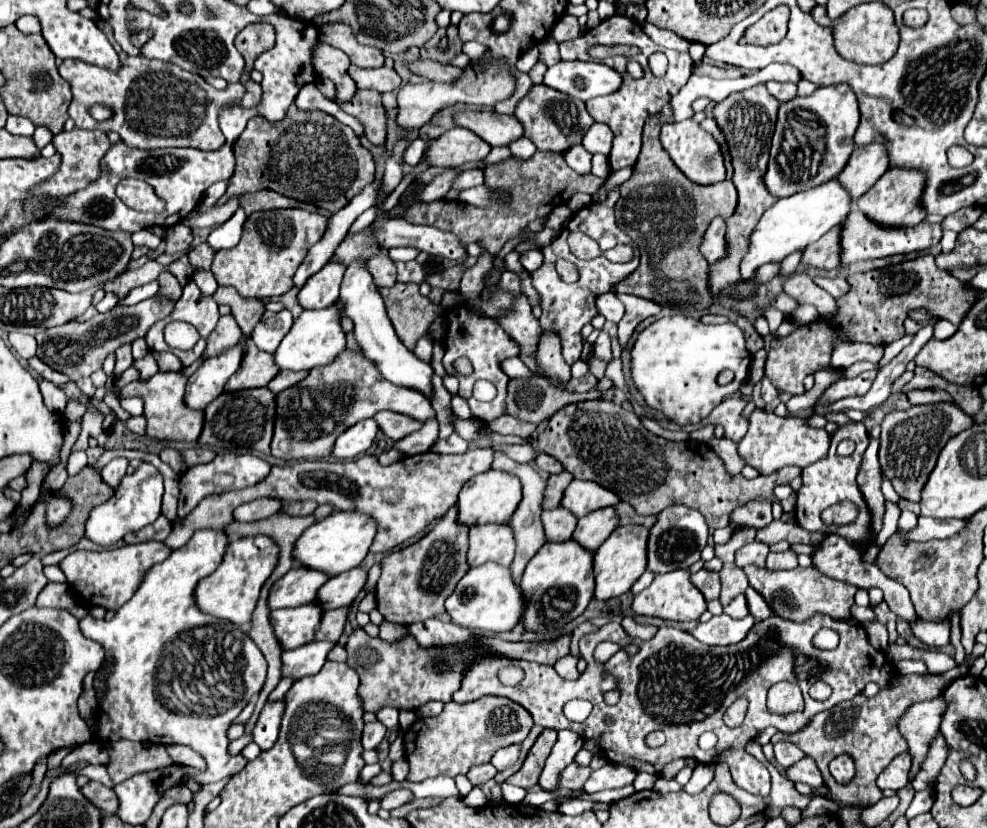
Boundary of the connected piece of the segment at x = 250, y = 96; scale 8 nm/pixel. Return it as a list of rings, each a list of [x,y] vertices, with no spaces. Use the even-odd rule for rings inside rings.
[[[249,82],[249,84],[245,84],[245,88],[247,88],[247,94],[245,94],[241,106],[243,106],[243,108],[253,108],[253,106],[257,106],[257,104],[261,102],[261,96],[263,96],[261,86]]]

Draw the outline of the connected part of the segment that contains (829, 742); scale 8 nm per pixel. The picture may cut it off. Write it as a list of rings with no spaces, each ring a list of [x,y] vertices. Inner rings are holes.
[[[967,664],[955,666],[953,670],[949,670],[945,674],[927,674],[927,676],[897,674],[897,684],[881,690],[875,698],[865,698],[863,694],[859,694],[847,702],[837,704],[835,708],[831,708],[827,712],[817,714],[817,718],[813,718],[813,722],[809,726],[805,726],[805,730],[801,730],[801,734],[777,732],[771,738],[771,744],[789,740],[789,742],[797,744],[805,752],[805,756],[811,756],[815,760],[817,768],[821,770],[825,784],[829,786],[829,798],[833,798],[837,802],[849,802],[849,804],[875,804],[881,800],[881,790],[877,788],[875,778],[879,776],[881,770],[885,770],[885,766],[897,754],[907,750],[907,742],[897,730],[897,718],[913,702],[931,700],[931,698],[943,694],[943,690],[955,678],[965,676],[965,674],[967,674]],[[845,752],[855,762],[855,778],[849,784],[839,784],[829,772],[829,760],[839,754],[845,754]]]

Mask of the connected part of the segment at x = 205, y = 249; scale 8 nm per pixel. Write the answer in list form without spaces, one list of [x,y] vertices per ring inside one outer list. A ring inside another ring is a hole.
[[[201,242],[199,246],[195,246],[195,248],[189,250],[189,260],[191,260],[193,268],[209,270],[211,262],[213,262],[213,256],[215,256],[215,250],[207,242]]]

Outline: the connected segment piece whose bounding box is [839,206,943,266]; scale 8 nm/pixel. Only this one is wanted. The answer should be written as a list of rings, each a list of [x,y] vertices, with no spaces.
[[[855,206],[851,208],[849,216],[845,218],[839,234],[839,244],[841,244],[841,264],[853,264],[861,260],[877,260],[877,258],[887,258],[895,254],[909,254],[909,252],[923,252],[927,248],[933,248],[939,244],[943,236],[943,230],[939,224],[929,224],[921,222],[909,230],[881,230],[881,226],[873,226],[869,218],[865,218]]]

